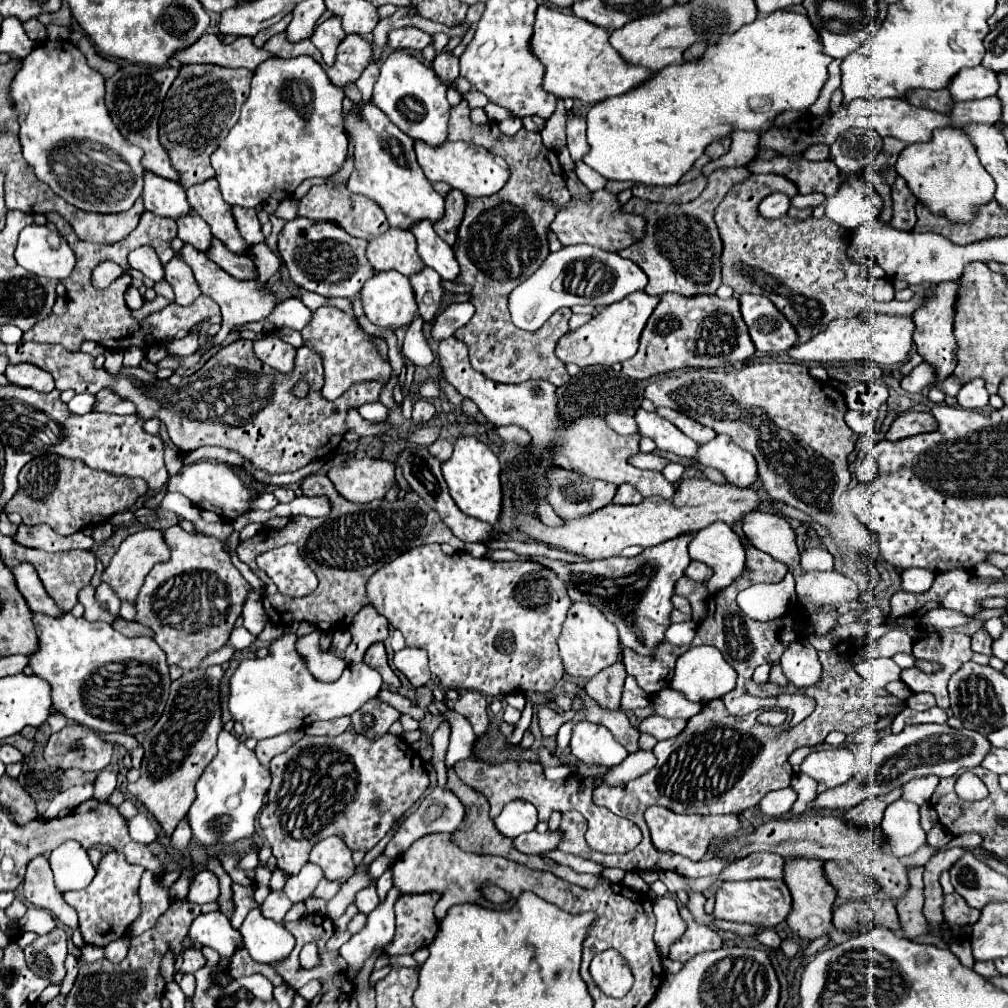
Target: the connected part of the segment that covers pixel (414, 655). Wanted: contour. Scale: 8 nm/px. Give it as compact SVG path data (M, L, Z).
M404 647L394 653L394 665L400 669L414 687L422 687L430 679L428 653L418 647Z

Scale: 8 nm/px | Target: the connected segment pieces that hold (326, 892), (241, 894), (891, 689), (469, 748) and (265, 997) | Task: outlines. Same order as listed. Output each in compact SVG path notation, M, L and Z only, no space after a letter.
M322 879L318 883L318 887L314 889L312 897L318 897L318 899L324 899L324 901L330 901L336 893L338 893L340 887L336 887L336 883L328 883L328 879Z
M232 883L232 901L234 901L234 913L230 917L230 923L232 927L240 929L248 911L258 907L258 903L254 901L254 887L242 887L242 885Z
M892 681L892 683L888 683L884 689L886 689L890 695L898 697L898 699L908 699L908 697L912 695L912 691L908 691L908 689L904 687L904 683L900 683L900 681Z
M434 697L432 703L450 719L452 733L450 733L450 745L448 745L448 753L446 753L446 767L454 767L458 761L472 757L476 735L474 735L470 723L462 715L454 713L446 707L447 705L444 702L438 702Z
M250 975L250 977L234 979L226 987L228 993L234 993L236 989L248 989L248 991L252 991L254 997L258 997L262 1001L270 1001L272 999L272 983L266 977L262 977L262 975Z

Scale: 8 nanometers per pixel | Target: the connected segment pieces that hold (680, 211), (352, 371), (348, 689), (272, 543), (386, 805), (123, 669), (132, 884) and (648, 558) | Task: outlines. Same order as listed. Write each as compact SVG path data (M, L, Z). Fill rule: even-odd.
M726 167L716 169L710 175L706 191L688 203L652 203L632 197L622 209L626 213L640 213L648 219L646 235L642 241L634 243L628 249L622 249L620 255L640 265L648 275L648 295L678 293L684 297L694 295L714 295L722 285L722 239L714 223L714 209L720 205L724 195L734 183L744 181L750 175L746 167Z
M324 305L316 313L312 313L310 323L302 329L304 345L318 351L322 355L324 367L326 367L326 381L322 387L322 397L328 401L338 399L348 391L354 383L364 383L364 381L378 381L378 383L388 383L392 367L386 359L380 357L378 347L372 345L370 337L360 329L356 319L336 307Z
M282 635L272 641L264 659L242 661L230 681L230 713L234 721L244 725L244 733L254 739L268 739L290 729L308 727L320 719L336 719L352 715L368 699L376 697L382 687L382 677L368 663L348 665L342 677L334 683L324 683L312 677L304 661L294 649L296 635Z
M310 475L301 482L300 487L304 495L324 496L330 499L330 513L326 517L304 517L296 515L290 517L288 525L284 529L262 529L254 537L240 541L236 547L238 559L246 565L252 567L252 571L266 583L262 603L264 611L270 617L272 623L288 625L292 621L306 621L318 627L320 631L336 631L336 629L348 629L354 615L370 605L370 599L366 595L366 583L368 579L384 565L390 563L396 555L410 551L414 547L420 547L424 543L447 543L455 551L462 551L464 543L456 539L450 529L442 523L440 515L426 505L424 499L418 495L406 495L410 497L410 503L406 499L396 499L396 501L370 501L364 505L354 505L346 499L342 499L340 494L334 489L331 481L326 475ZM294 543L300 547L300 553L304 559L310 561L312 571L318 577L318 587L312 591L308 597L302 599L292 599L282 595L274 581L264 575L264 571L258 571L256 557L260 551L268 551L280 545Z
M352 731L338 737L304 735L296 745L272 759L270 771L272 785L258 823L272 847L274 857L278 859L278 867L288 875L298 875L308 863L312 847L332 835L340 837L352 851L370 851L430 785L428 771L424 769L418 751L402 737L394 737L390 733L382 735L380 739L352 735Z
M66 613L64 617L60 619L52 619L48 615L34 615L34 623L36 623L36 631L38 631L38 639L40 639L40 647L36 651L36 655L30 655L30 667L32 671L42 677L48 685L50 685L50 697L52 697L52 705L64 713L64 717L80 723L80 725L86 725L94 731L106 731L106 733L112 733L112 731L118 731L118 733L126 733L126 735L132 735L132 737L138 737L138 735L144 735L148 729L154 727L156 719L160 719L166 703L164 699L168 699L168 687L170 687L170 677L168 677L168 663L166 663L166 655L164 651L158 647L158 643L150 637L126 637L122 633L118 633L110 623L104 623L104 621L86 621L84 617L76 619L72 613Z
M108 851L100 859L96 877L82 891L66 891L62 893L64 901L76 909L80 917L80 931L88 945L106 947L112 941L124 939L128 935L128 927L140 917L140 877L146 869L134 863L128 863L120 851Z
M682 535L680 539L670 539L656 547L644 549L640 555L630 559L602 559L590 563L562 563L546 557L532 557L536 563L550 567L568 587L572 601L586 601L596 605L606 619L610 619L620 633L624 647L640 655L652 655L654 649L664 643L664 633L670 627L672 613L672 593L674 583L684 575L690 563L688 543L692 535Z

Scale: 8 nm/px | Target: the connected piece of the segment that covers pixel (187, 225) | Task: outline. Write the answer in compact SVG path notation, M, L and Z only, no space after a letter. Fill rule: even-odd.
M188 215L184 219L178 219L178 237L198 249L200 253L208 253L212 247L212 233L208 223L200 215Z

